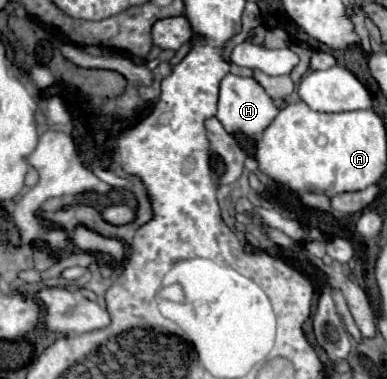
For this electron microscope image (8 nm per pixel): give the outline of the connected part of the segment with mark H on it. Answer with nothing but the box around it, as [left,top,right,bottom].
[218,73,278,135]

